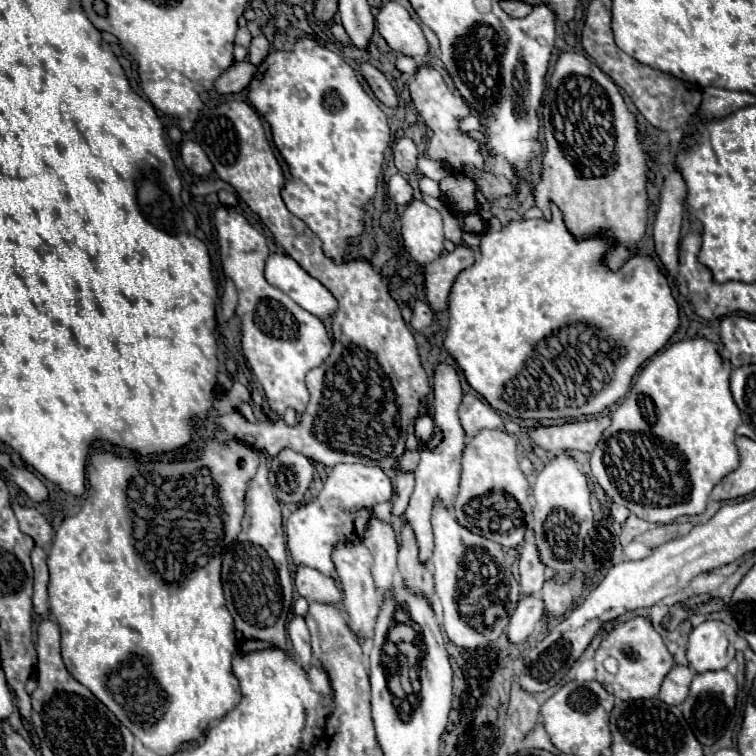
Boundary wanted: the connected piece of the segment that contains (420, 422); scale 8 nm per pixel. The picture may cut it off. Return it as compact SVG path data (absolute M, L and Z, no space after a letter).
M420 416L416 419L415 433L418 440L422 441L423 444L427 443L433 435L434 422L432 418L427 416Z

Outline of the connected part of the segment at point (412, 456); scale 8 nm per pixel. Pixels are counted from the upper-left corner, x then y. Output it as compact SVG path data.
M406 451L404 455L402 455L402 463L398 465L398 471L414 471L416 469L416 465L418 465L418 459L420 459L420 455L418 455L418 451Z

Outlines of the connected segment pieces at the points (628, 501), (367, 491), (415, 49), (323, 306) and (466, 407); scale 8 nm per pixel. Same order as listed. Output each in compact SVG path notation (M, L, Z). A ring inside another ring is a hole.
M704 337L672 343L648 359L628 397L612 411L612 425L590 457L592 475L614 503L654 523L672 523L676 517L698 515L706 509L714 485L738 465L734 435L742 417L732 399L728 377L730 371L718 353L718 345Z
M362 463L354 465L336 465L322 491L312 499L308 505L298 507L286 521L286 539L288 549L294 559L294 565L308 565L326 577L332 577L336 587L340 587L334 563L332 563L332 551L338 543L348 541L360 541L366 533L368 521L372 517L372 507L376 503L390 501L394 495L390 479L384 475L380 467L368 467Z
M384 3L376 15L376 27L392 51L408 57L424 57L428 53L420 23L400 3Z
M272 253L266 261L266 281L282 289L294 303L308 313L320 317L332 317L336 311L336 299L314 277L310 277L292 257L284 253Z
M464 395L458 415L468 437L474 437L480 429L500 429L504 423L498 411L494 411L486 401L474 395Z

